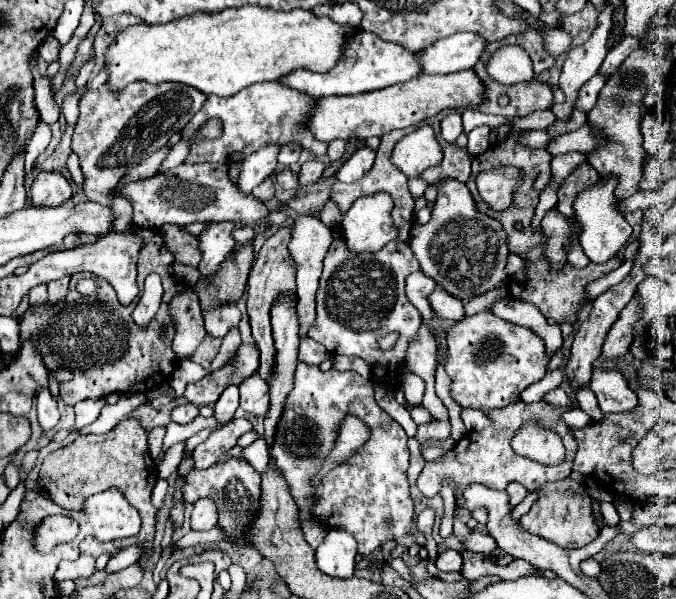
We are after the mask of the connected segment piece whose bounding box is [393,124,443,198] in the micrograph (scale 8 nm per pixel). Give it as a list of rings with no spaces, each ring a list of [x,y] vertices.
[[[423,124],[415,132],[403,136],[393,150],[393,164],[407,176],[413,198],[423,196],[427,188],[427,182],[421,178],[421,174],[427,168],[441,164],[441,160],[443,152],[429,124]]]

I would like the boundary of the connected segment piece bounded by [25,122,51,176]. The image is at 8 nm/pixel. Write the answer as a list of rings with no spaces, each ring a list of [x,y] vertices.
[[[39,122],[35,128],[35,134],[27,146],[27,156],[25,156],[25,174],[29,176],[31,170],[35,168],[35,160],[41,152],[45,152],[47,144],[51,142],[51,128],[45,122]]]

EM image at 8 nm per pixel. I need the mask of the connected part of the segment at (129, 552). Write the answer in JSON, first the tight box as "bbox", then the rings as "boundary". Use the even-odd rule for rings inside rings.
{"bbox":[105,544,145,572],"boundary":[[[131,544],[131,546],[127,546],[119,556],[115,556],[115,558],[109,560],[109,564],[107,564],[105,570],[107,570],[107,572],[119,572],[119,570],[123,570],[123,568],[139,562],[139,558],[141,558],[141,554],[143,554],[143,548],[145,548],[145,546],[141,546],[141,544]]]}

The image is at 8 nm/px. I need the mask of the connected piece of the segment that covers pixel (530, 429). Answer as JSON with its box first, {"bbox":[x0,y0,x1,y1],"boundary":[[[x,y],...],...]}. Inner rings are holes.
{"bbox":[511,421,565,465],"boundary":[[[533,421],[517,432],[511,446],[517,454],[547,465],[560,464],[565,452],[560,437],[553,430],[541,430]]]}

